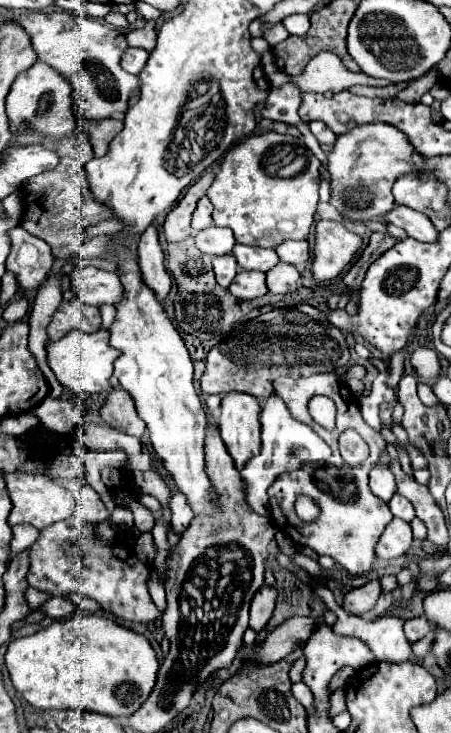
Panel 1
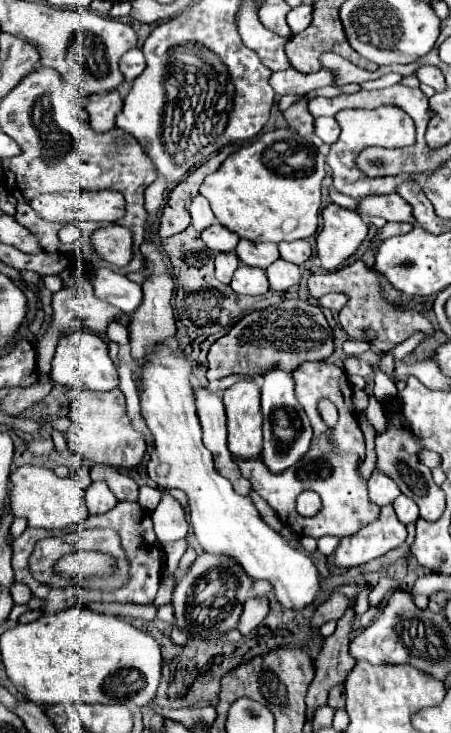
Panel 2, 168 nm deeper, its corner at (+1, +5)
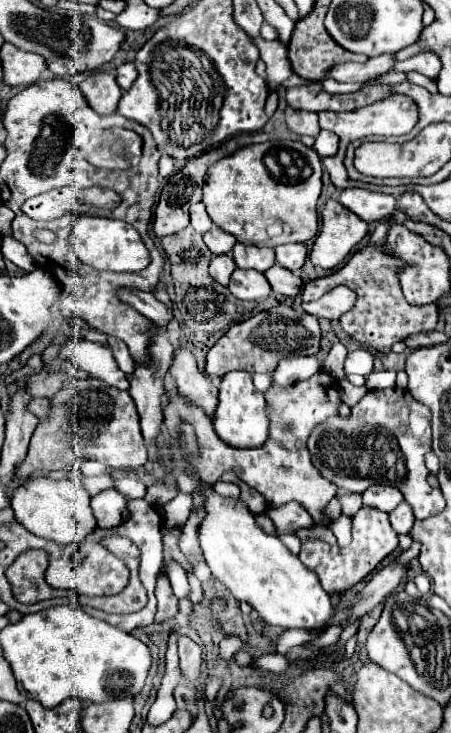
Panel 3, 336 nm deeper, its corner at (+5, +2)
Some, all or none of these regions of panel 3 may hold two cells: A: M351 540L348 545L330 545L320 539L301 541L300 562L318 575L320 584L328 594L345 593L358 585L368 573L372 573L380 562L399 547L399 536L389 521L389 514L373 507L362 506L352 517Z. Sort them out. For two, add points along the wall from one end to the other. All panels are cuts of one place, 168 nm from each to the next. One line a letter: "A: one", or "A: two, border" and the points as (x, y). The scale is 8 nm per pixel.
A: one

